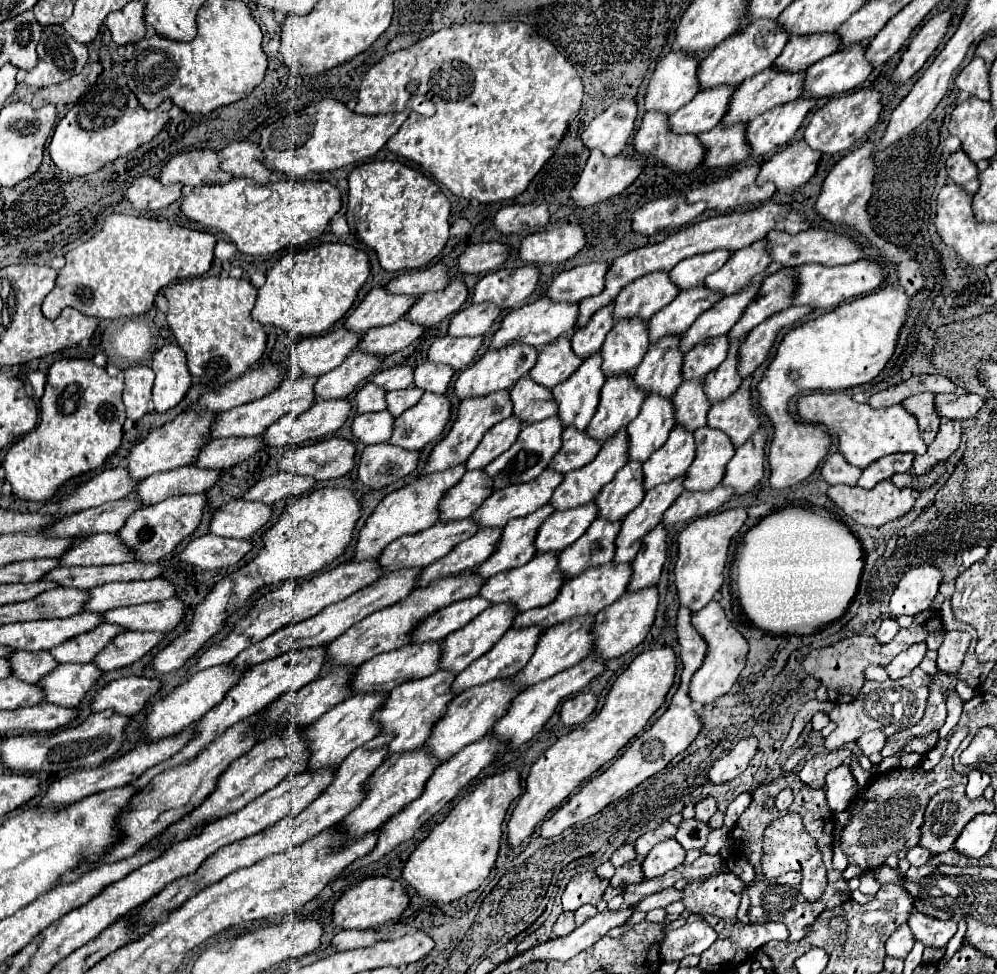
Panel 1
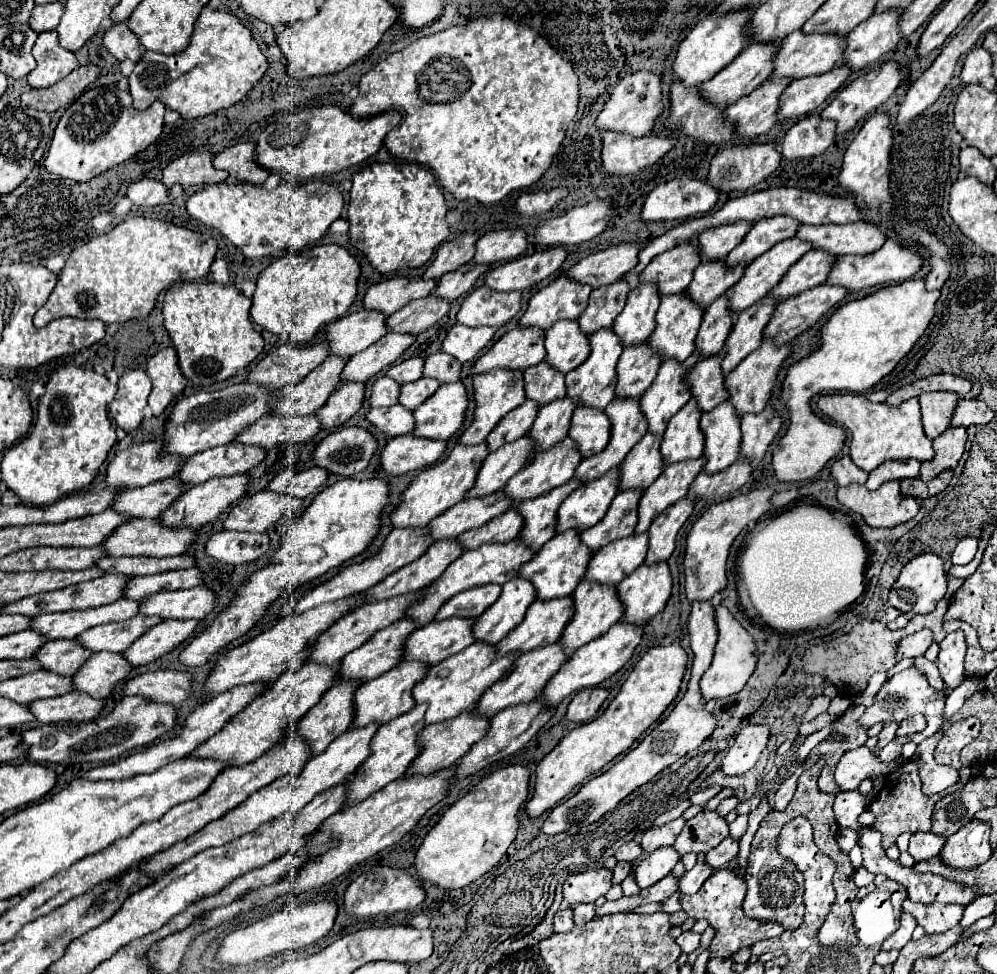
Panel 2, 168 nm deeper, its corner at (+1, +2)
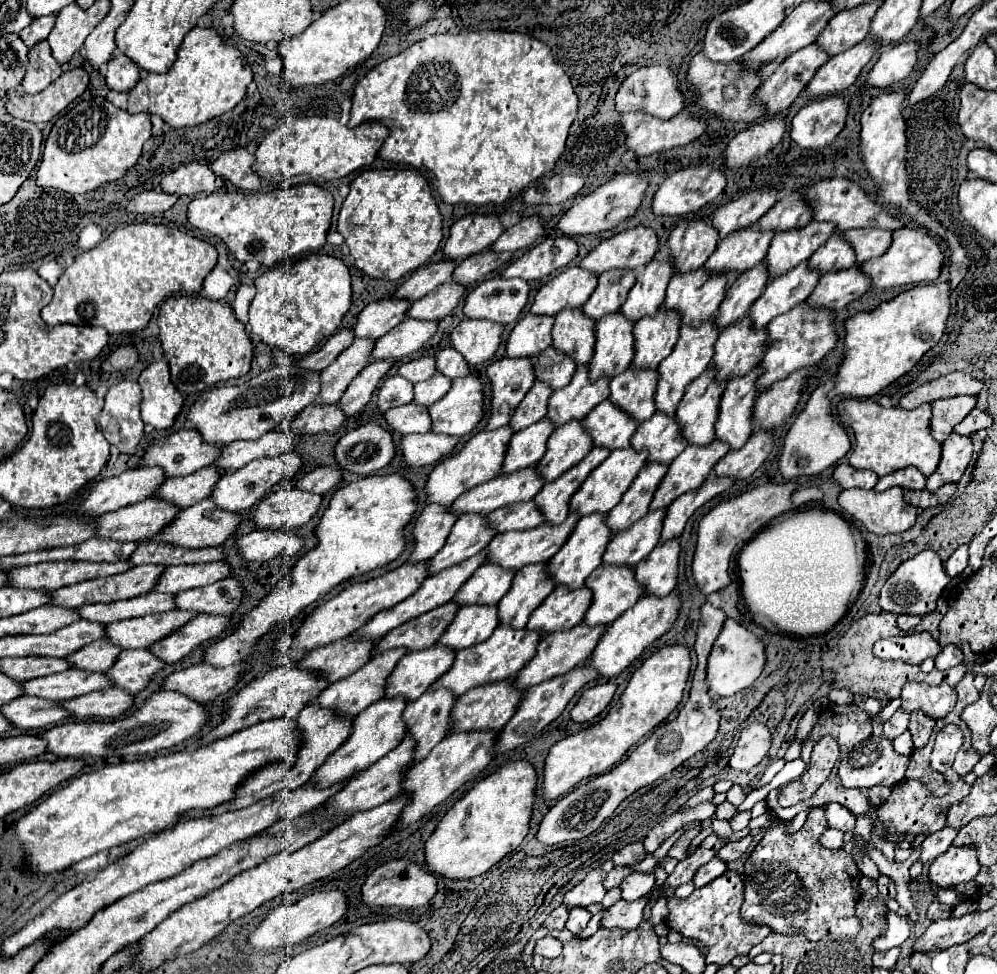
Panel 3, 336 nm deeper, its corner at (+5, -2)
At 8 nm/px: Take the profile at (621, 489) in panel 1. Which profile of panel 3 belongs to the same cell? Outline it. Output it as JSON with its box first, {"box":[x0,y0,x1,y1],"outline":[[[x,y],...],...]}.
{"box":[631,413,685,465],"outline":[[[655,413],[649,423],[641,423],[641,427],[637,427],[631,437],[631,447],[635,451],[647,451],[645,465],[671,465],[671,461],[685,449],[681,439],[677,439],[677,423],[673,423],[673,419],[675,417]]]}

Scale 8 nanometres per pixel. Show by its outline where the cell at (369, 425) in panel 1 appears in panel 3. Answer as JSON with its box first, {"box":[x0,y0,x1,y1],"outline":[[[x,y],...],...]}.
{"box":[383,403,431,433],"outline":[[[415,403],[409,405],[401,405],[397,409],[389,409],[383,413],[387,425],[401,433],[427,433],[431,429],[431,419],[427,413],[427,407],[417,407]]]}

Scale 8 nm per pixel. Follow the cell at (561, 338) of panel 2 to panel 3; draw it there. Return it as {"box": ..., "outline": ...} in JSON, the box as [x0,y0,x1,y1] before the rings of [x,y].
{"box":[553,309,595,365],"outline":[[[565,309],[555,315],[553,349],[565,353],[575,365],[585,365],[593,357],[595,323],[581,309]]]}

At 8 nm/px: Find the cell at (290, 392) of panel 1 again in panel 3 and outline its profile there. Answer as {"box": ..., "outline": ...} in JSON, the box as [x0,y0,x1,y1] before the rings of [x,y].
{"box":[315,339,373,405],"outline":[[[355,339],[353,345],[349,345],[329,367],[325,367],[319,373],[321,391],[315,403],[319,405],[331,405],[337,403],[351,379],[369,363],[369,351],[373,349],[373,341],[369,339]]]}

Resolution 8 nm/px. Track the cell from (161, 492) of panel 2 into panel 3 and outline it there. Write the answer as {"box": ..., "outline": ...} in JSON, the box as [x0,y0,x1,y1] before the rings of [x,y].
{"box":[153,467,221,509],"outline":[[[203,467],[201,471],[195,471],[193,475],[165,479],[153,497],[167,501],[169,505],[175,505],[179,509],[185,509],[205,499],[209,491],[213,489],[213,483],[217,483],[219,477],[221,475],[217,475],[213,467]]]}

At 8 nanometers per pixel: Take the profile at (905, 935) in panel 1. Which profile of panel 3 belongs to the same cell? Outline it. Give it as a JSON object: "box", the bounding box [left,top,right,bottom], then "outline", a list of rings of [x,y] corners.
{"box":[873,911,909,951],"outline":[[[889,911],[887,913],[887,923],[889,923],[889,929],[881,937],[877,937],[877,941],[873,941],[875,951],[887,951],[887,949],[899,947],[909,937],[907,917],[899,917],[897,913]]]}

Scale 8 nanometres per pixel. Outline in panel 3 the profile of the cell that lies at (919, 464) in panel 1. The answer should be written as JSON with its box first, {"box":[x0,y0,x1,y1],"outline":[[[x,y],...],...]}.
{"box":[927,433,973,491],"outline":[[[957,433],[949,435],[949,439],[943,441],[939,467],[927,477],[927,489],[937,491],[943,483],[957,483],[971,461],[971,453],[973,453],[973,445],[969,437]]]}

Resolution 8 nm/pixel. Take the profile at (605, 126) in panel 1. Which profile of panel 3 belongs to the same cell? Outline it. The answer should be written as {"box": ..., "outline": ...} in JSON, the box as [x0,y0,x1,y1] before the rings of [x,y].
{"box":[615,65,683,119],"outline":[[[665,65],[657,67],[641,67],[635,73],[631,73],[619,87],[615,95],[615,111],[617,113],[633,113],[633,111],[645,111],[647,115],[653,115],[657,119],[671,119],[683,109],[683,95],[679,91],[677,73],[673,73]]]}

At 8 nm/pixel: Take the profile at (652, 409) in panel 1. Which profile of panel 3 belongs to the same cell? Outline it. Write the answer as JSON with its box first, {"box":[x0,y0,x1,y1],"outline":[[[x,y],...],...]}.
{"box":[655,319,719,415],"outline":[[[713,319],[709,323],[705,323],[705,327],[699,327],[697,331],[681,331],[673,353],[661,361],[661,365],[657,367],[657,387],[655,387],[655,411],[663,413],[663,415],[675,415],[675,409],[679,405],[679,401],[685,395],[685,387],[689,383],[693,383],[701,371],[705,371],[705,367],[709,367],[709,355],[713,355],[713,343],[717,341],[719,331],[713,325]]]}

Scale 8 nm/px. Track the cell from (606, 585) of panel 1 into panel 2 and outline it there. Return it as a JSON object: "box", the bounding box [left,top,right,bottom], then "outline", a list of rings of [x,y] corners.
{"box":[585,533,647,585],"outline":[[[647,533],[617,539],[617,543],[609,543],[609,547],[603,547],[593,555],[585,579],[607,585],[619,585],[621,579],[625,579],[645,561],[647,549]]]}

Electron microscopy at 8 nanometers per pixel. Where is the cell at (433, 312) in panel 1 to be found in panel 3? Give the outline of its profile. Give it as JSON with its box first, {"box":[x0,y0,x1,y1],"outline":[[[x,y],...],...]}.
{"box":[453,251,513,287],"outline":[[[483,251],[481,255],[471,255],[469,259],[461,261],[453,271],[453,279],[465,287],[483,281],[493,271],[499,271],[511,261],[513,253],[491,253]]]}

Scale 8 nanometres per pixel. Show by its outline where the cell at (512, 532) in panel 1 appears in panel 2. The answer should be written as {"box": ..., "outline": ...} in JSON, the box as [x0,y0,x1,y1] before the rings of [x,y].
{"box":[519,479,577,551],"outline":[[[569,479],[567,485],[555,487],[553,491],[531,499],[529,503],[521,503],[519,511],[525,519],[525,527],[519,535],[531,549],[539,551],[551,537],[555,537],[553,527],[557,527],[557,509],[563,499],[577,489],[577,479]]]}

